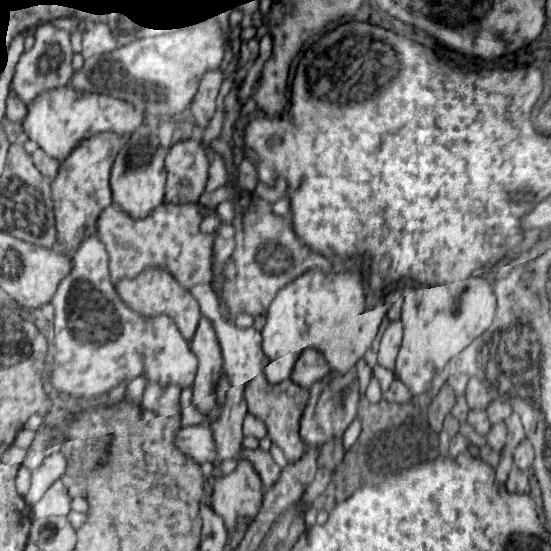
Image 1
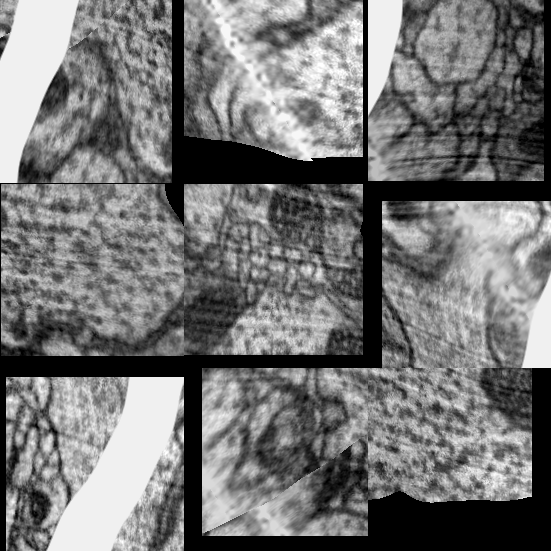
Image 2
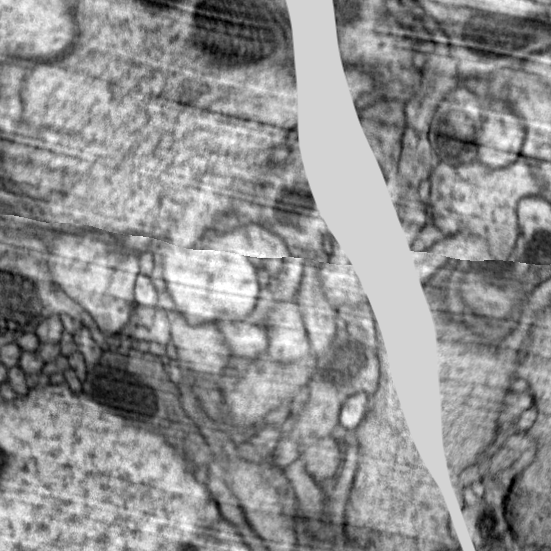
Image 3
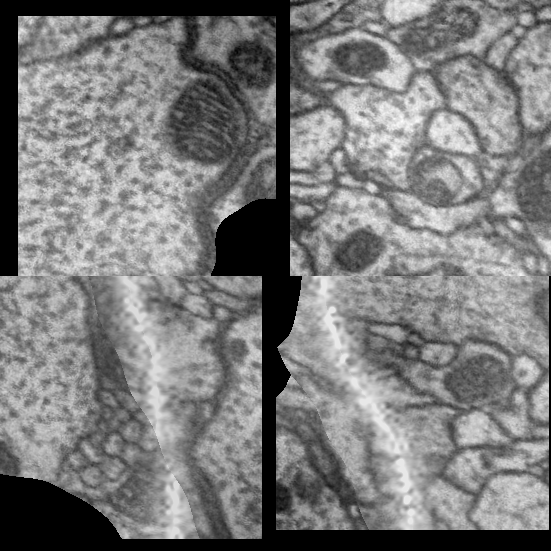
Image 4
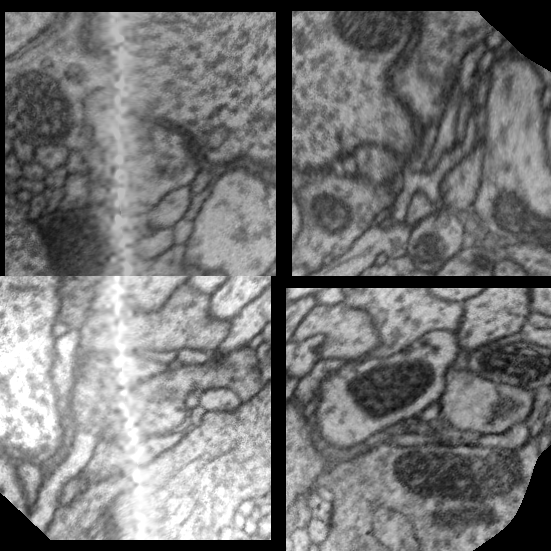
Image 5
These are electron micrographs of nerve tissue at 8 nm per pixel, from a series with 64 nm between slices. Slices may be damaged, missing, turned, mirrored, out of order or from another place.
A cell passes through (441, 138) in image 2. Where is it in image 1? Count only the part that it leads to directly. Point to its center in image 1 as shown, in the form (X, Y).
(280, 408)

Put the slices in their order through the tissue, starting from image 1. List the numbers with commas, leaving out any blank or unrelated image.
1, 5, 3, 4, 2

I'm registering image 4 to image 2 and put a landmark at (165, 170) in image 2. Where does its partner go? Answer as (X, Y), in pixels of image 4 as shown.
(223, 336)

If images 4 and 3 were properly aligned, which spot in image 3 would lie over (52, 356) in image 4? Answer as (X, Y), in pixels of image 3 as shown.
(97, 449)

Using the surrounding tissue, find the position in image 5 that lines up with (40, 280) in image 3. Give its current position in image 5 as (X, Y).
(74, 109)

